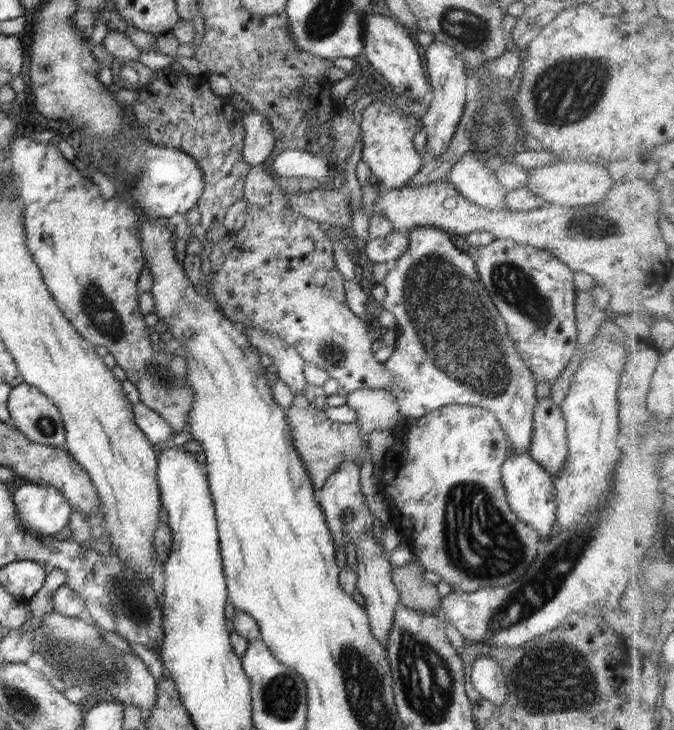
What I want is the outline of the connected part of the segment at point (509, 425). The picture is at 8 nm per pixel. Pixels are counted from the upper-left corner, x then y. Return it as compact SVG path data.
M416 227L409 230L408 238L408 248L406 252L404 252L400 258L397 258L396 262L391 264L390 271L384 278L384 283L382 283L387 292L384 301L380 302L382 304L382 310L388 310L388 312L392 312L396 317L394 350L387 361L383 363L391 373L394 373L395 380L393 380L391 386L387 386L387 388L384 389L388 389L394 395L395 401L399 406L398 414L400 414L401 419L408 417L416 420L422 419L429 412L436 410L438 407L451 404L485 408L499 420L499 423L508 436L511 451L526 453L531 443L532 432L534 432L533 410L537 403L535 376L532 374L528 363L520 358L518 349L515 348L515 342L509 335L507 324L504 322L502 315L498 312L491 296L488 295L486 288L484 288L482 282L480 282L480 276L476 270L473 258L468 253L462 252L456 244L452 243L448 232L439 228Z

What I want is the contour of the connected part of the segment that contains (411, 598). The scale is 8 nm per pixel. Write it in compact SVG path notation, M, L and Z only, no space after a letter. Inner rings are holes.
M412 560L403 567L392 568L391 575L400 592L402 606L437 616L441 597L436 585L422 577L424 571L417 560Z

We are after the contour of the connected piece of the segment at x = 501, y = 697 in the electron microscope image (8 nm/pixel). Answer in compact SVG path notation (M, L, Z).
M476 658L470 672L470 684L488 705L500 707L508 699L503 668L494 658Z

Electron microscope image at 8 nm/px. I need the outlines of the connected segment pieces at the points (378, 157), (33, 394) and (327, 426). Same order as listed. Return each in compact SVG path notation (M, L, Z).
M376 100L362 110L362 124L359 128L362 136L362 160L372 176L386 189L406 187L406 182L420 172L423 155L414 149L414 136L422 129L422 121L416 117L404 114L392 104Z
M22 383L13 387L7 400L12 426L36 444L61 448L65 428L58 407L38 388Z
M304 395L293 397L293 403L285 409L286 423L293 436L293 445L304 463L306 472L309 474L314 490L318 492L326 479L337 469L337 466L346 459L352 459L358 466L362 461L370 461L368 441L361 436L358 424L339 424L327 418L322 410L312 407Z

